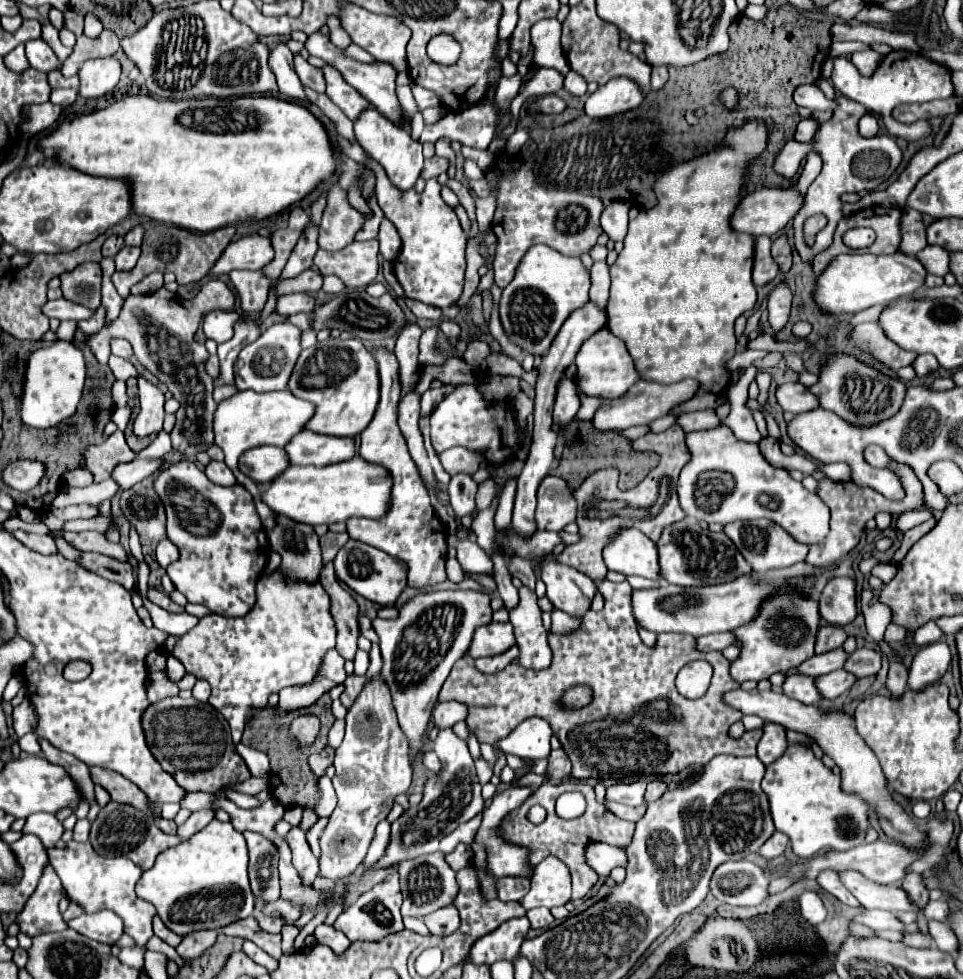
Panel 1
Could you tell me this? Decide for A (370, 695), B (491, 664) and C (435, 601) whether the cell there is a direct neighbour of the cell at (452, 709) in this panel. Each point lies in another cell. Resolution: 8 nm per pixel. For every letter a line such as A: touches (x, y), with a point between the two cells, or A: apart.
A: apart
B: apart
C: touches (433, 712)

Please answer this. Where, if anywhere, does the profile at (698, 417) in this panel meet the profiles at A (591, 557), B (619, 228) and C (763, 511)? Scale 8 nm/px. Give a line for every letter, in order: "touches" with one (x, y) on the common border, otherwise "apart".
A: touches (681, 426)
B: apart
C: touches (703, 428)

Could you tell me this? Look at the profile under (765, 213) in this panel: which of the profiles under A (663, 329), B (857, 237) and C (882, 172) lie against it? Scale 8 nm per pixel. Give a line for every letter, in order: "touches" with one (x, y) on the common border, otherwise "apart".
A: touches (737, 230)
B: apart
C: touches (801, 208)

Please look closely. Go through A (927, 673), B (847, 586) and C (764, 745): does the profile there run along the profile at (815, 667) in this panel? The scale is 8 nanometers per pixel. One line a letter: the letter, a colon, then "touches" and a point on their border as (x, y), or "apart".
A: apart
B: apart
C: apart

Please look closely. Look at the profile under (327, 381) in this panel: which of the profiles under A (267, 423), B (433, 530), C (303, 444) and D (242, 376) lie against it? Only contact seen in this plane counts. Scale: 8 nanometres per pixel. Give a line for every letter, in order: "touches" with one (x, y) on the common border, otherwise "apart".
A: touches (306, 400)
B: touches (379, 387)
C: touches (329, 434)
D: touches (293, 368)

